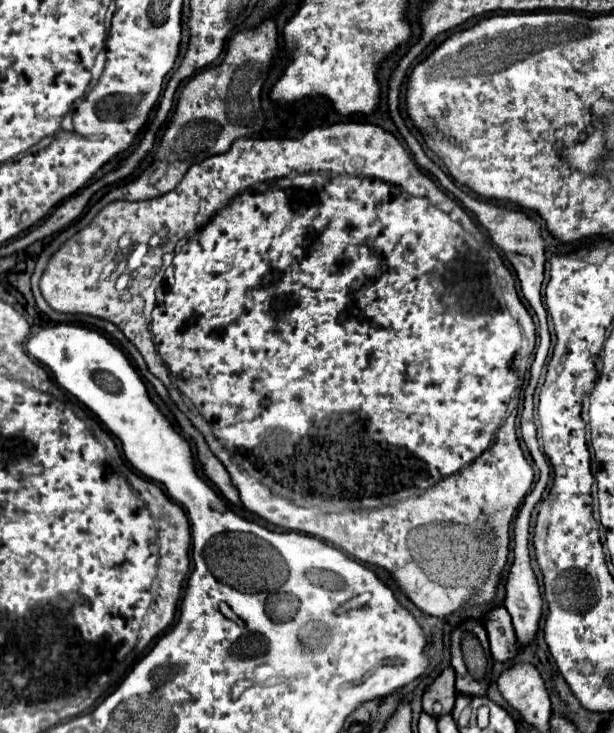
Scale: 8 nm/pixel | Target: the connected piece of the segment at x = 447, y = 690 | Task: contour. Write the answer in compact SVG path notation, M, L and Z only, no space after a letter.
M445 668L425 690L423 694L423 710L431 716L451 714L455 704L455 672L453 668Z

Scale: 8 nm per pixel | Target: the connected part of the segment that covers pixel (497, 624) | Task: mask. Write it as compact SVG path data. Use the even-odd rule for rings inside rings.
M503 606L493 608L491 612L485 614L485 628L489 634L489 644L493 658L499 662L507 662L515 656L517 646L515 646L515 632L511 624L511 616L505 612Z

